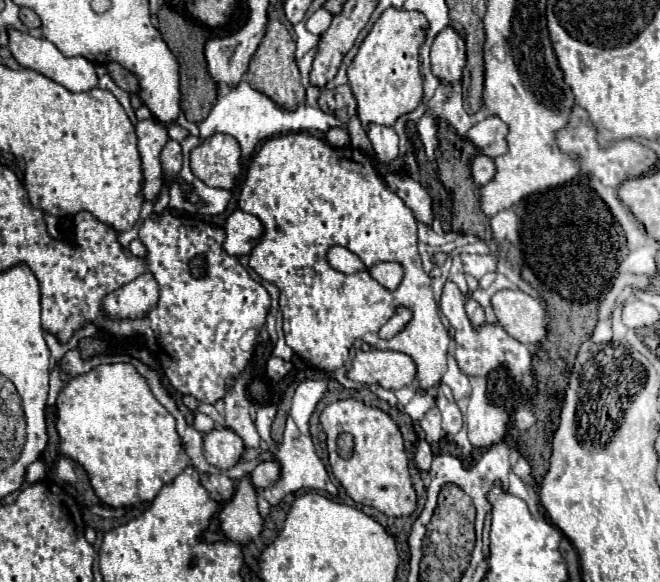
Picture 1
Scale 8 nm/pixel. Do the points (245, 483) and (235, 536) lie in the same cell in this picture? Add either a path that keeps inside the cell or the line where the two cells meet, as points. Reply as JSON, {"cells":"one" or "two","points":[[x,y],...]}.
{"cells":"one","points":[[243,532]]}

